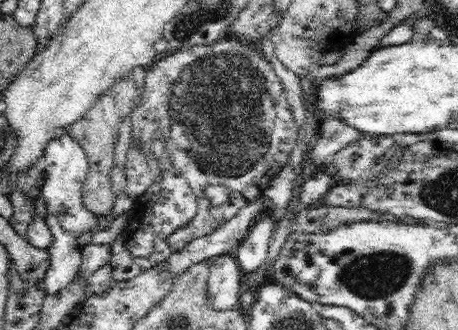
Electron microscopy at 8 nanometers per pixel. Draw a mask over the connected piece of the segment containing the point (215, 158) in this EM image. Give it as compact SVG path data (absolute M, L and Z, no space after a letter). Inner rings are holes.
M232 34L214 41L211 45L192 45L185 51L174 52L169 57L160 59L145 75L145 86L141 92L141 99L131 112L132 120L132 142L139 145L139 149L145 155L146 163L151 169L153 184L137 198L134 209L128 210L128 221L126 224L128 239L125 240L126 249L136 258L147 257L152 253L152 203L162 192L162 167L153 160L151 150L152 137L156 131L162 131L165 138L166 150L172 158L172 166L180 171L186 178L192 191L196 194L197 211L194 219L176 229L168 237L168 245L172 251L182 251L190 241L210 235L216 227L224 225L228 219L232 219L249 201L260 197L269 185L270 179L282 171L282 167L288 163L288 155L292 151L292 145L278 146L270 143L273 129L284 131L292 129L294 141L296 141L296 126L294 117L280 77L272 67L256 50L252 50L254 43L240 41ZM206 186L226 186L230 189L230 202L225 207L216 207L206 196Z

